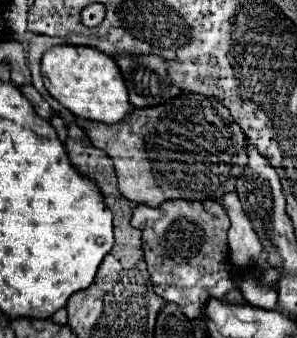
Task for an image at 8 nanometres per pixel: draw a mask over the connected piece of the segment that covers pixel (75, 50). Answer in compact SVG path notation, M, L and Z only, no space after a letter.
M75 45L51 47L51 51L45 51L41 59L41 73L45 77L45 89L51 93L51 97L55 97L79 119L117 123L131 111L121 71L115 61L101 51Z

